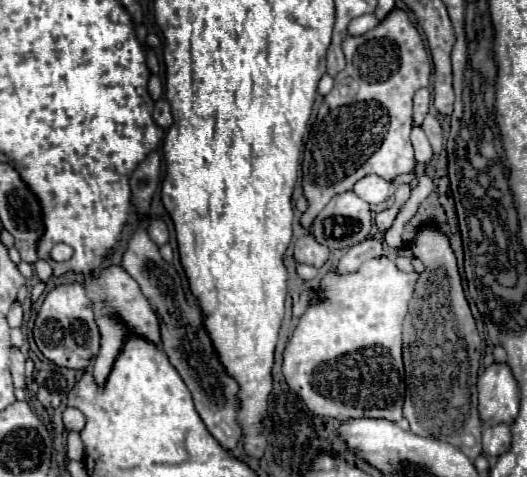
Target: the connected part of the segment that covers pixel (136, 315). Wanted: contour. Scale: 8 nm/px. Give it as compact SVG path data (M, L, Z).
M110 265L106 269L102 269L100 273L92 275L86 281L86 295L92 303L94 315L96 315L96 323L100 327L100 353L94 361L92 367L92 375L98 387L102 387L106 383L106 377L118 357L118 353L122 351L122 345L126 341L126 337L130 333L138 335L138 337L146 337L146 341L160 345L160 327L158 327L158 317L152 311L148 299L142 295L138 283L118 265Z

